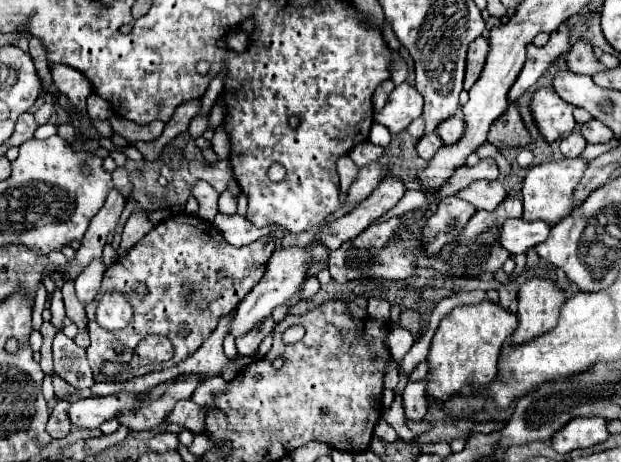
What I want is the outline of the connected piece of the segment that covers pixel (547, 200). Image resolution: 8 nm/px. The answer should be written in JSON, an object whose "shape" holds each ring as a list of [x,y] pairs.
{"shape":[[[579,157],[575,159],[561,159],[551,161],[547,165],[539,165],[529,169],[525,181],[523,181],[523,219],[527,221],[547,221],[547,223],[559,223],[573,211],[571,195],[575,187],[579,185],[579,179],[583,177],[583,171],[587,169],[587,163]]]}

